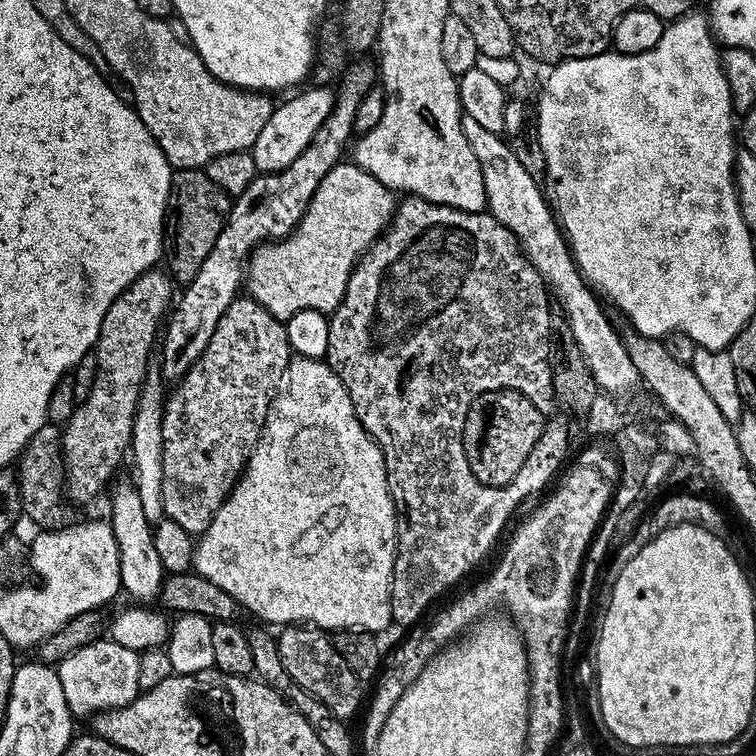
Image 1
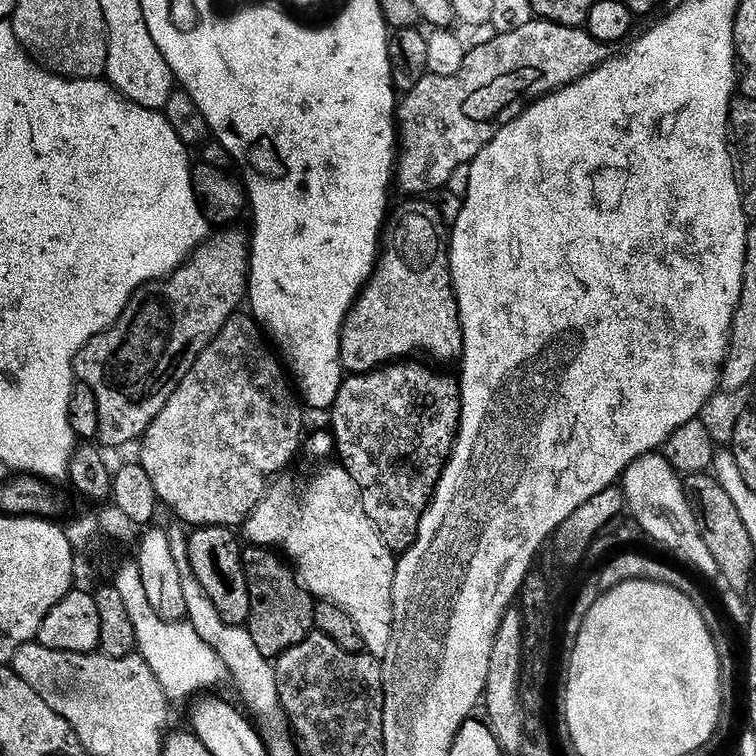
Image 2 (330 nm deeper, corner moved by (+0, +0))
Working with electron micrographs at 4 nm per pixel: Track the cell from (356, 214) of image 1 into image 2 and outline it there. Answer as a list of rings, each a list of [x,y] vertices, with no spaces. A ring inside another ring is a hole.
[[[408,198],[405,200],[408,200],[408,201],[406,201],[405,204],[401,206],[400,213],[398,213],[396,216],[396,225],[394,225],[392,228],[392,232],[394,235],[396,235],[396,237],[393,238],[392,244],[386,245],[387,243],[385,243],[383,245],[382,251],[376,257],[376,267],[372,269],[372,275],[369,276],[367,285],[363,289],[362,300],[364,296],[364,305],[362,305],[360,308],[360,317],[358,317],[357,320],[353,322],[353,324],[352,324],[352,321],[345,323],[344,327],[341,328],[340,330],[340,362],[341,362],[341,365],[343,365],[343,367],[347,369],[349,373],[352,373],[352,374],[359,374],[362,372],[371,372],[389,362],[396,362],[396,361],[399,361],[401,358],[411,357],[411,356],[408,356],[411,354],[411,352],[424,351],[426,355],[433,356],[433,358],[436,360],[448,360],[451,358],[451,356],[453,359],[453,357],[455,357],[457,353],[459,353],[459,350],[460,350],[460,319],[458,319],[456,316],[456,298],[455,296],[452,295],[452,290],[450,287],[450,277],[448,274],[448,242],[446,239],[446,224],[443,224],[443,222],[440,221],[439,210],[436,209],[435,206],[432,205],[430,201],[428,201],[428,198]]]

